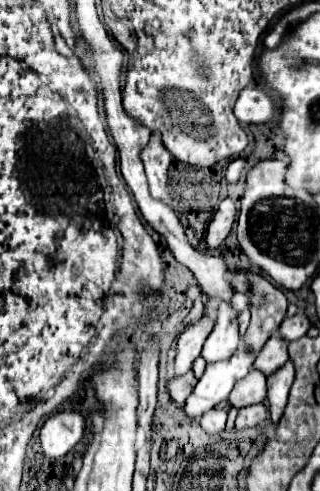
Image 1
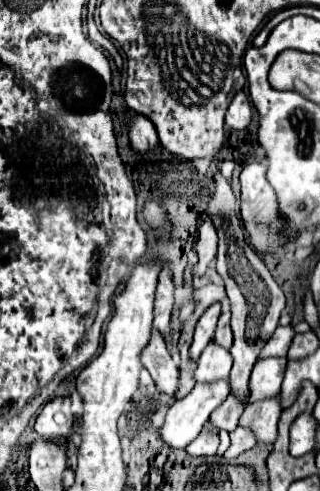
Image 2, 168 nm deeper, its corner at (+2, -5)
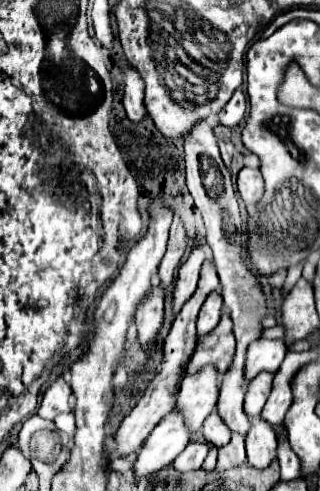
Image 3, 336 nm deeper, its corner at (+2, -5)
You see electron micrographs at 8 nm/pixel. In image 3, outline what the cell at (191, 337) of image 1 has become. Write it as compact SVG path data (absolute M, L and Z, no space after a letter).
M217 291L207 297L207 301L201 307L199 319L197 319L197 335L199 337L203 337L205 333L209 333L209 331L215 329L215 325L219 323L221 305L223 305L223 297Z

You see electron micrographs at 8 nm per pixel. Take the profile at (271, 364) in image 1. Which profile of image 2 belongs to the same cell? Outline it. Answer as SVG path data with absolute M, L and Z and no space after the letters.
M261 359L255 363L253 373L251 373L251 383L249 383L249 401L261 401L279 395L283 373L285 373L287 359Z

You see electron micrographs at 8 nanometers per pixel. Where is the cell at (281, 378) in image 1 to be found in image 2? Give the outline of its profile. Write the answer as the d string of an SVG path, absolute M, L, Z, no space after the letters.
M279 395L269 401L249 403L239 417L239 427L249 429L257 443L271 445L277 439L277 421L281 417Z

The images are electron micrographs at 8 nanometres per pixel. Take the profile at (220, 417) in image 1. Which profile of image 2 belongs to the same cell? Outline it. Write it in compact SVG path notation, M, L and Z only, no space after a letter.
M203 431L199 437L185 449L191 457L213 457L219 445L219 437L213 431Z

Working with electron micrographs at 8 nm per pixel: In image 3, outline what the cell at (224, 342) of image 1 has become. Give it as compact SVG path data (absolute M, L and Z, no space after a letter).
M205 365L205 369L183 377L175 407L183 411L191 433L201 429L205 417L217 407L217 393L219 373L213 369L213 365Z

